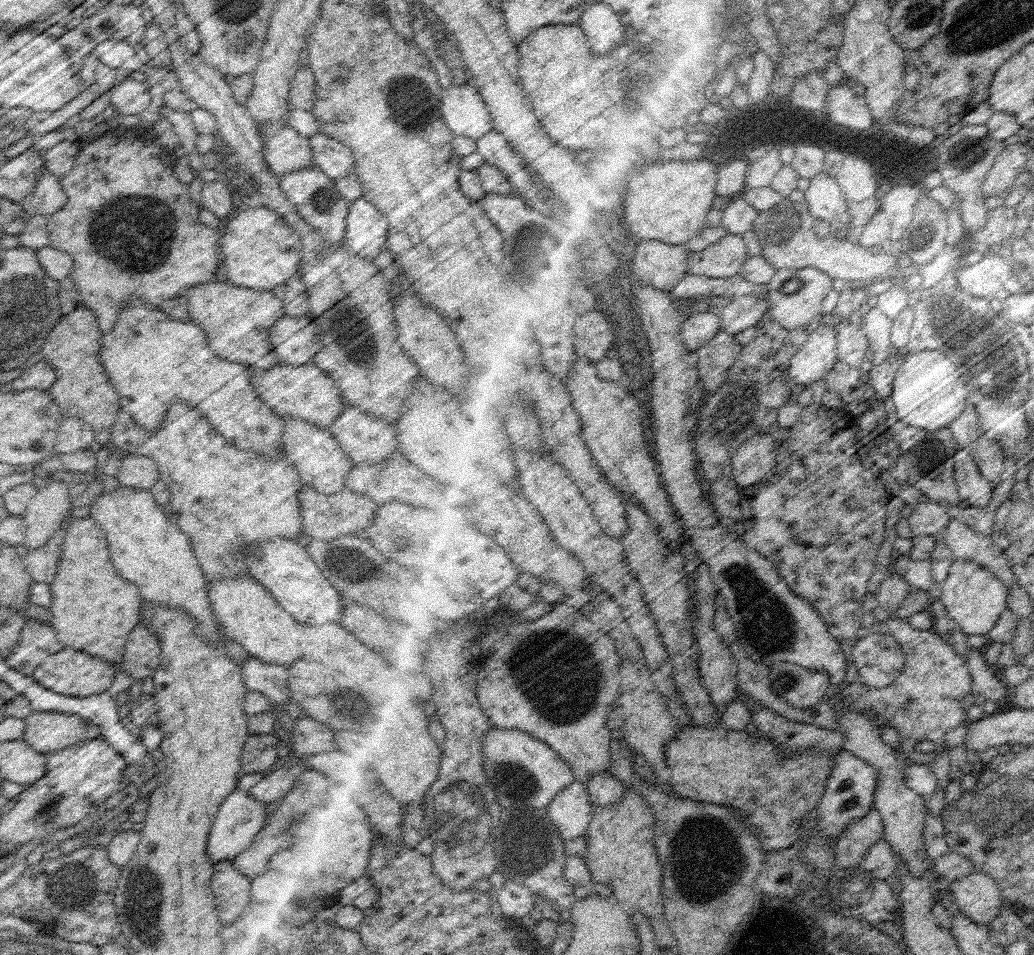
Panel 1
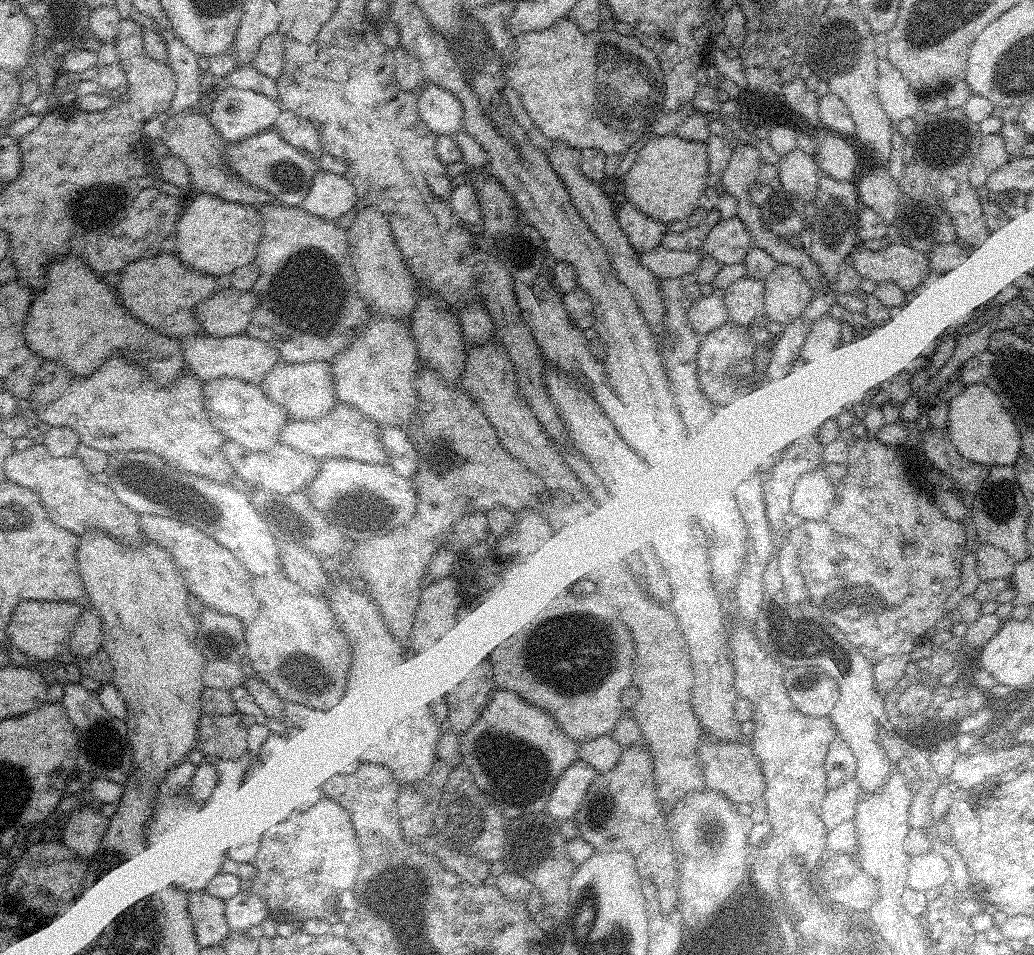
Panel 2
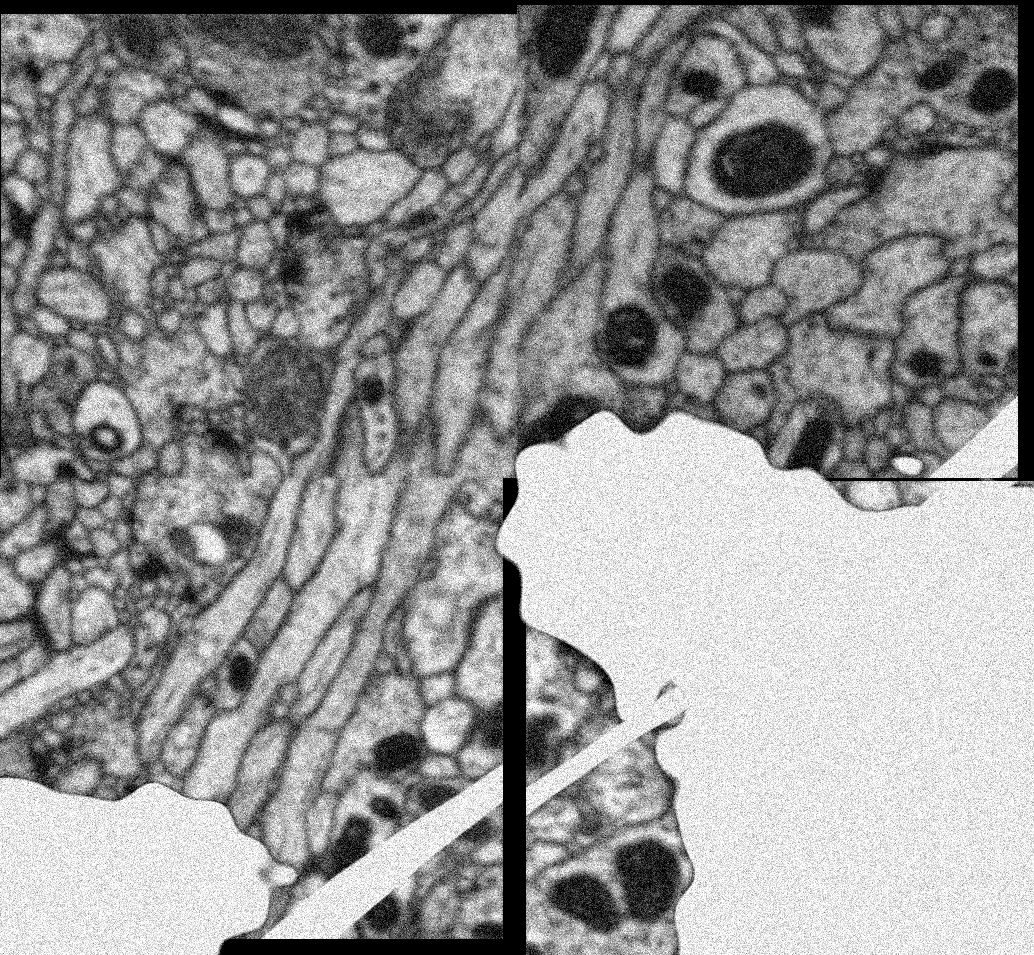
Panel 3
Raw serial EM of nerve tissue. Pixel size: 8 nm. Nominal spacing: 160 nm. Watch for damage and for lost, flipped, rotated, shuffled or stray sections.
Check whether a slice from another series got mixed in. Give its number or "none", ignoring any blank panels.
none

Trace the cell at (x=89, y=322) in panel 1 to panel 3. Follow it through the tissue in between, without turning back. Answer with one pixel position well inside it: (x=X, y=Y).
(x=925, y=352)

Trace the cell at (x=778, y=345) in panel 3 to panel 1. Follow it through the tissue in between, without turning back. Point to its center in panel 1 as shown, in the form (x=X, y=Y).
(x=305, y=392)

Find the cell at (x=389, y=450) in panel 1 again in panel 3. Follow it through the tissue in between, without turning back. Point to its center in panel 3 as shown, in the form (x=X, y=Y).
(x=702, y=379)

